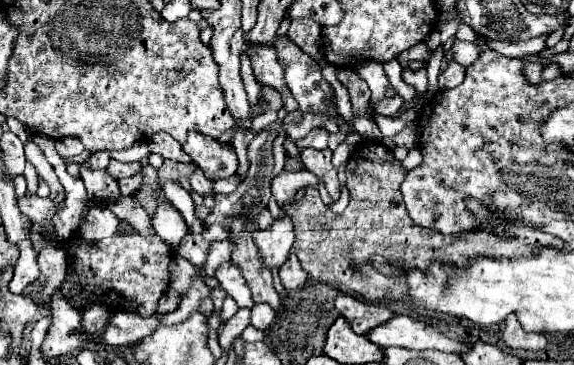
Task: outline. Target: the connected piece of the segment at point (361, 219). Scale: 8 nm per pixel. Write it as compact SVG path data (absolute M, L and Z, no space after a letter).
M361 139L351 153L351 159L347 161L347 187L349 187L349 205L347 209L337 215L333 213L319 197L317 189L307 189L301 203L291 203L289 205L289 213L293 217L295 223L295 243L291 247L291 251L299 257L301 267L309 273L311 279L323 281L337 285L349 293L359 293L359 297L369 299L369 301L383 301L383 299L401 299L403 297L403 289L407 289L407 285L403 285L403 281L399 281L399 277L387 277L375 269L349 269L351 265L359 265L363 267L371 255L381 255L387 261L403 261L403 265L407 265L407 269L427 269L427 265L431 265L431 261L443 261L443 265L447 265L447 269L467 269L469 261L475 257L535 257L535 251L541 247L549 247L551 241L555 239L553 235L547 235L539 229L531 229L531 227L523 227L523 225L515 225L511 229L513 239L499 239L497 235L491 233L463 233L459 237L451 237L451 235L441 235L441 233L433 233L431 229L423 229L419 225L415 225L403 205L403 195L399 193L399 185L403 183L403 177L407 177L409 169L405 169L401 165L401 161L381 143L381 141L367 141Z

